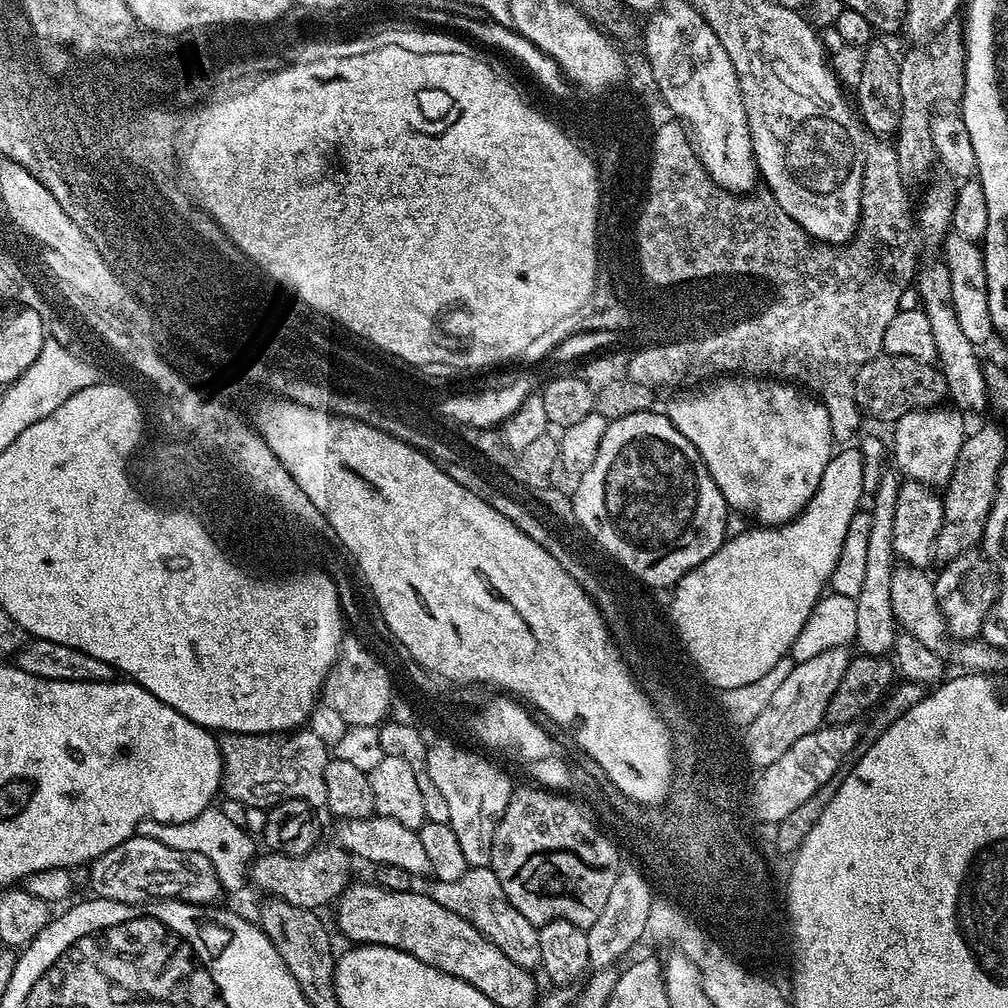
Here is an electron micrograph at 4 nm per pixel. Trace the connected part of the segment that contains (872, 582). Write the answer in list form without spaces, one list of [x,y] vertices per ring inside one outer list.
[[[895,471],[888,472],[876,484],[876,493],[872,496],[870,515],[870,547],[866,553],[866,578],[862,581],[862,590],[856,595],[858,606],[858,630],[855,647],[865,656],[887,657],[896,647],[898,625],[890,602],[890,578],[898,557],[894,550],[894,508],[898,506],[898,490],[901,481]]]

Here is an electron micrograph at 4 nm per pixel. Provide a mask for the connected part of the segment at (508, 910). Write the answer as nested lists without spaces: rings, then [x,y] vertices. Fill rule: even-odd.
[[[468,867],[466,874],[462,874],[462,878],[458,878],[454,882],[436,880],[433,885],[433,888],[430,888],[430,895],[434,898],[434,902],[438,902],[438,906],[446,906],[446,910],[454,910],[454,914],[458,914],[458,918],[466,918],[466,922],[470,922],[470,926],[474,926],[490,942],[494,942],[498,946],[498,950],[502,950],[502,954],[506,954],[506,958],[510,958],[510,962],[529,970],[540,968],[540,947],[538,946],[540,934],[537,925],[531,924],[526,918],[522,918],[522,914],[518,914],[518,910],[514,910],[510,898],[506,898],[506,890],[502,890],[502,882],[498,882],[496,871],[492,867]]]

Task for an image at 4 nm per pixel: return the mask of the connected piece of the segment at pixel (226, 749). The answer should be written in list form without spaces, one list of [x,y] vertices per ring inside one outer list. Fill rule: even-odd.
[[[308,730],[266,734],[229,732],[221,735],[223,795],[244,804],[245,809],[267,810],[283,800],[301,800],[311,804],[313,809],[323,809],[326,805],[326,766],[330,759],[330,748],[324,745],[318,733],[304,731]]]

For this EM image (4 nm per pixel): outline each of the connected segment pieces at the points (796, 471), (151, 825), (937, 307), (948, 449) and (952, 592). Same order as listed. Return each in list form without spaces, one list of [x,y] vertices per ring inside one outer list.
[[[716,378],[711,382],[701,383],[699,386],[685,387],[673,396],[676,397],[669,402],[668,408],[666,407],[667,418],[670,422],[674,422],[674,426],[679,432],[686,434],[686,438],[690,438],[690,442],[698,450],[702,462],[710,470],[710,474],[729,509],[744,513],[760,526],[786,524],[790,520],[795,520],[804,511],[804,507],[811,502],[812,496],[818,490],[818,482],[822,482],[822,470],[826,470],[826,466],[832,461],[834,455],[830,414],[819,400],[813,398],[807,391],[801,390],[791,383],[781,382],[776,378]]]
[[[219,807],[207,808],[198,818],[190,818],[186,822],[158,822],[157,820],[143,820],[138,832],[141,836],[149,836],[162,846],[170,846],[174,850],[182,850],[190,854],[202,854],[202,858],[210,860],[210,866],[218,874],[223,891],[240,892],[250,884],[250,865],[257,855],[258,849],[253,833],[244,827],[243,823],[231,820],[224,812],[219,812]]]
[[[947,267],[924,268],[918,272],[918,288],[920,284],[920,296],[924,312],[930,322],[930,330],[934,334],[934,346],[938,357],[938,367],[944,373],[946,386],[948,387],[947,399],[961,413],[980,412],[989,407],[988,387],[984,378],[984,364],[976,357],[977,345],[966,338],[962,326],[958,326],[958,318],[954,314],[952,305],[952,291],[950,290],[950,274]]]
[[[941,406],[923,412],[907,412],[901,420],[895,421],[896,433],[892,436],[892,448],[896,451],[895,467],[899,475],[929,486],[947,485],[966,435],[963,419],[965,417],[959,411]]]
[[[973,550],[958,554],[958,558],[947,561],[940,573],[935,573],[936,597],[938,606],[947,619],[948,633],[957,640],[975,639],[982,631],[985,619],[996,605],[996,597],[1000,595],[1000,576],[996,565],[984,555],[983,551]]]

